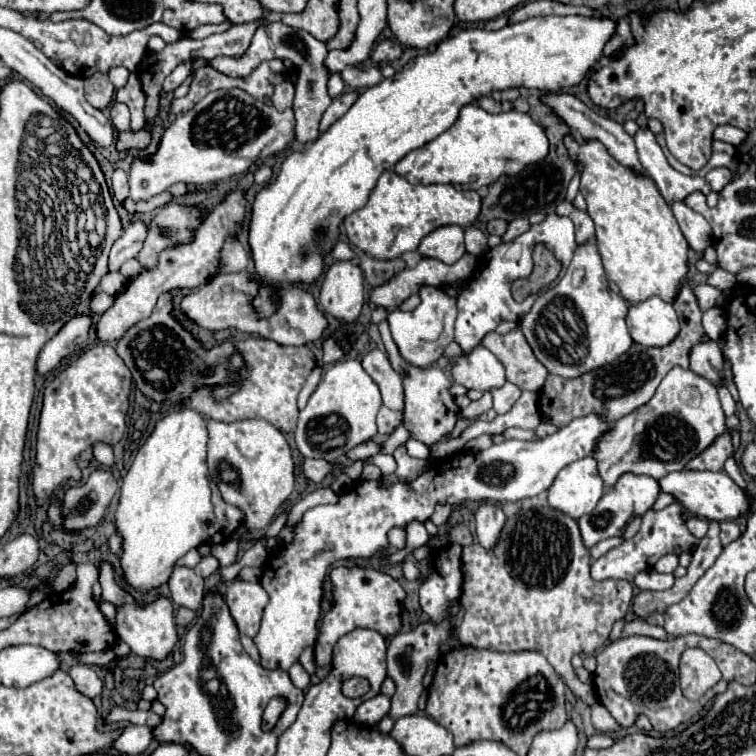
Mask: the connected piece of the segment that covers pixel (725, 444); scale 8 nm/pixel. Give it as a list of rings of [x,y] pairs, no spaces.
[[[724,431],[716,441],[704,449],[700,455],[696,455],[692,461],[688,461],[686,469],[698,469],[698,471],[720,471],[724,467],[724,461],[732,455],[734,445],[732,445],[732,435],[730,431]]]

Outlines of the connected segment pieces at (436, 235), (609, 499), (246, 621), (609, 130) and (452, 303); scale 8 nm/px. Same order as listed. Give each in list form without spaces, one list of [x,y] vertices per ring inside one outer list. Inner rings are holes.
[[[458,225],[438,227],[420,241],[418,253],[422,257],[440,259],[448,265],[456,263],[456,259],[460,259],[466,253],[466,249],[464,249],[464,231]]]
[[[626,473],[618,479],[618,483],[608,489],[600,503],[594,507],[592,513],[584,515],[578,519],[578,527],[580,527],[580,533],[582,533],[582,541],[584,545],[590,549],[594,547],[598,541],[604,541],[608,537],[614,537],[614,535],[620,535],[624,531],[624,527],[636,517],[636,515],[644,515],[656,501],[656,497],[660,495],[660,487],[658,487],[658,481],[652,479],[652,477],[646,477],[646,475],[632,475],[632,473]]]
[[[232,581],[226,591],[226,603],[242,635],[254,637],[260,629],[262,609],[268,603],[268,593],[260,583]]]
[[[546,93],[544,101],[564,119],[564,123],[566,123],[572,131],[578,131],[578,135],[580,135],[582,139],[598,139],[598,141],[602,141],[604,147],[608,149],[608,153],[610,153],[618,163],[622,163],[622,165],[626,165],[626,167],[632,167],[634,171],[638,171],[638,173],[644,175],[644,169],[642,169],[642,165],[640,165],[640,161],[638,161],[638,153],[636,153],[634,139],[624,131],[624,127],[622,127],[620,123],[616,123],[616,121],[610,119],[610,117],[602,117],[602,115],[594,113],[594,111],[592,111],[590,107],[586,107],[580,99],[576,99],[574,95],[568,95],[568,93],[562,93],[562,95],[558,95],[558,93]]]
[[[420,285],[418,295],[422,303],[414,311],[392,311],[388,315],[388,325],[392,337],[400,349],[404,361],[416,367],[428,367],[442,357],[444,347],[454,339],[454,319],[456,319],[456,297],[448,295],[442,287]]]

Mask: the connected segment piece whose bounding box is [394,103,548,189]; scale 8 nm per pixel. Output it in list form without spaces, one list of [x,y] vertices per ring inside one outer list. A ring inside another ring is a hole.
[[[468,103],[460,109],[456,123],[436,139],[426,143],[426,149],[432,153],[432,159],[428,163],[416,167],[414,153],[408,153],[402,161],[396,163],[394,171],[412,185],[452,183],[478,189],[494,183],[500,175],[516,175],[526,165],[544,159],[544,155],[548,155],[548,139],[544,135],[544,129],[536,121],[532,121],[528,113],[506,111],[492,115],[476,103]]]

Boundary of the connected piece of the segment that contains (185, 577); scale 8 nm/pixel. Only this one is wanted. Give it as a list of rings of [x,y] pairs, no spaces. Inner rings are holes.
[[[176,567],[168,581],[172,601],[180,607],[198,611],[204,597],[204,579],[198,577],[190,567]]]

